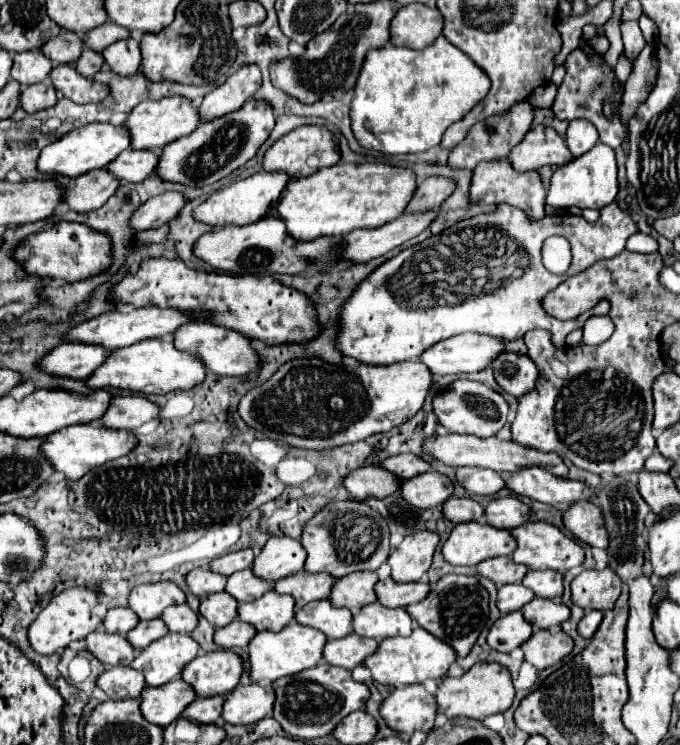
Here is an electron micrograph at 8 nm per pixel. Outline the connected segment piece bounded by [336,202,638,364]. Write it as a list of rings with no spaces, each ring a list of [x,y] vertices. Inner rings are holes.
[[[616,202],[610,206],[604,206],[600,210],[600,220],[596,224],[588,224],[582,216],[572,214],[556,214],[556,216],[544,216],[536,222],[524,214],[524,210],[500,204],[494,212],[478,214],[470,220],[462,220],[454,224],[452,228],[414,244],[406,250],[402,250],[392,260],[384,262],[380,268],[376,268],[350,296],[350,300],[342,306],[340,312],[340,336],[336,340],[338,350],[364,364],[392,364],[392,362],[404,362],[404,360],[418,360],[424,350],[434,346],[436,342],[448,340],[456,334],[464,332],[476,332],[476,334],[488,334],[494,338],[504,340],[518,340],[528,330],[542,328],[552,334],[552,344],[556,348],[566,346],[566,336],[572,330],[578,330],[584,326],[584,322],[590,316],[596,314],[608,314],[610,303],[608,300],[601,300],[597,305],[580,314],[574,320],[558,320],[546,314],[540,306],[540,300],[546,292],[550,292],[554,286],[558,286],[572,274],[578,274],[586,266],[612,258],[624,250],[626,240],[636,232],[634,220],[618,208]],[[552,230],[560,236],[566,236],[572,246],[572,264],[566,274],[550,274],[542,264],[542,244],[552,234]]]

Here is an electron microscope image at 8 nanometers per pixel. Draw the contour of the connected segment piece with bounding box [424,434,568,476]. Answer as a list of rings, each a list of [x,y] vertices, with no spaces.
[[[448,434],[448,436],[434,436],[430,440],[426,440],[424,448],[438,460],[442,460],[444,464],[452,466],[458,464],[456,468],[460,468],[460,464],[508,464],[508,466],[484,466],[496,472],[512,472],[512,470],[520,470],[520,466],[544,466],[544,470],[548,470],[554,476],[568,476],[568,466],[562,462],[562,458],[554,452],[540,452],[540,450],[532,450],[528,446],[520,446],[518,442],[512,440],[500,440],[500,438],[478,438],[478,436],[458,436],[458,434]]]

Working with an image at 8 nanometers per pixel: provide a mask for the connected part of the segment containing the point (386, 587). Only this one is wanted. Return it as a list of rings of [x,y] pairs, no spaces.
[[[392,578],[380,580],[376,584],[376,596],[378,602],[388,608],[406,608],[408,604],[420,602],[428,596],[430,584],[414,582],[414,584],[398,584]]]

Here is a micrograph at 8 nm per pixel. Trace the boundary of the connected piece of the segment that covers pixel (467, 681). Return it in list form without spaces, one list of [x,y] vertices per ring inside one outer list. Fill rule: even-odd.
[[[480,662],[474,664],[460,678],[444,678],[444,682],[438,686],[436,702],[438,702],[438,712],[448,718],[466,716],[474,720],[484,720],[486,716],[508,710],[514,702],[514,696],[516,690],[512,686],[512,676],[508,668],[498,662]]]

